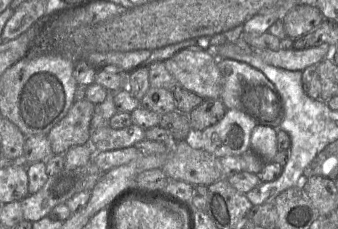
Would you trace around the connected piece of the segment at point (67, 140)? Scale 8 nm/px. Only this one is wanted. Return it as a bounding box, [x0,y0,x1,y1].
[47,99,94,155]

